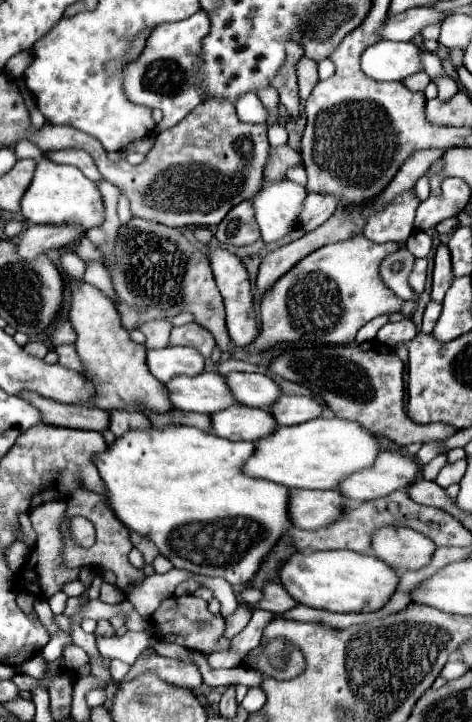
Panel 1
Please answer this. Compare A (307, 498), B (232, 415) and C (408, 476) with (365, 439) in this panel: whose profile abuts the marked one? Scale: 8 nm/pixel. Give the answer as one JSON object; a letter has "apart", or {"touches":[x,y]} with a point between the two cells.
{"A":{"touches":[313,489]},"B":{"touches":[268,435]},"C":{"touches":[359,470]}}

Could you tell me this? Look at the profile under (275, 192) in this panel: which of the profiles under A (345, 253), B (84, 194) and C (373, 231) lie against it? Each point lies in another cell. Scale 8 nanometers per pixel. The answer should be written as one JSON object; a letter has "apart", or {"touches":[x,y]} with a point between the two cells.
{"A":"apart","B":"apart","C":"apart"}

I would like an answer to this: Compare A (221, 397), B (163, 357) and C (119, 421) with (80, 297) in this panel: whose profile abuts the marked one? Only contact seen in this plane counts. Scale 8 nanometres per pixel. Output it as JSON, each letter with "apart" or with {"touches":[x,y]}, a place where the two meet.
{"A":{"touches":[169,396]},"B":{"touches":[150,370]},"C":{"touches":[128,411]}}

